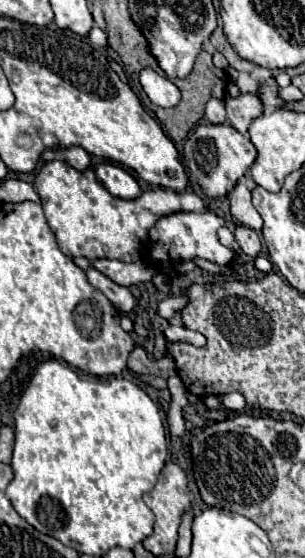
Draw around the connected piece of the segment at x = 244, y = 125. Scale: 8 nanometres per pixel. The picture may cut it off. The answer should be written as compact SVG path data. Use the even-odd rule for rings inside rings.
M240 94L238 98L228 98L226 100L226 112L230 124L240 132L246 134L248 126L252 124L254 118L264 114L264 104L260 104L260 98L256 94Z

